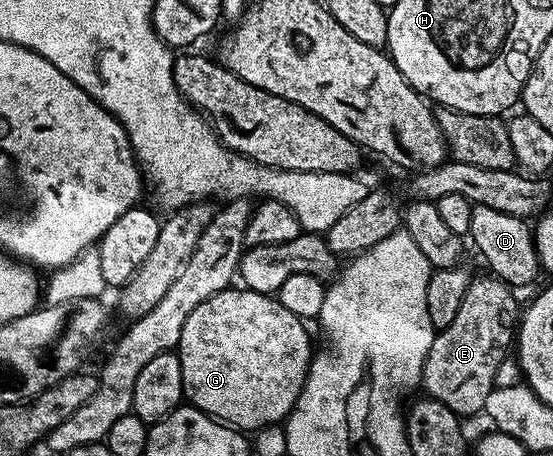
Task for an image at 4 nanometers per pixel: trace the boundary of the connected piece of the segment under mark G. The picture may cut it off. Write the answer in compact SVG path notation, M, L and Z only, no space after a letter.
M231 286L224 289L220 294L212 294L192 314L188 314L188 322L184 322L184 330L180 334L180 342L176 349L176 355L182 367L182 390L185 399L207 416L213 416L216 420L221 420L224 424L229 424L232 428L239 430L257 430L266 428L270 424L282 424L286 417L294 408L298 396L302 393L302 387L306 381L306 375L310 369L312 359L312 347L310 348L310 336L306 333L307 325L292 310L284 310L284 306L273 295L264 292L254 292L245 286Z

